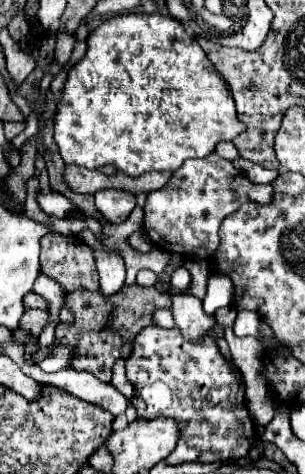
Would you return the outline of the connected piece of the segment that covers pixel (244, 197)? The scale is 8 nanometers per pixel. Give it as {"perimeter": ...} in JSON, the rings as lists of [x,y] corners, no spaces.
{"perimeter":[[[212,153],[204,161],[186,161],[164,189],[148,193],[144,205],[144,231],[150,241],[170,253],[182,257],[204,257],[210,259],[214,245],[214,235],[220,229],[224,217],[240,209],[246,201],[256,201],[268,205],[276,197],[272,185],[256,185],[246,175],[242,175],[230,161]]]}

